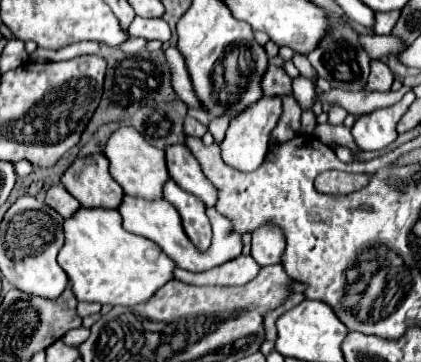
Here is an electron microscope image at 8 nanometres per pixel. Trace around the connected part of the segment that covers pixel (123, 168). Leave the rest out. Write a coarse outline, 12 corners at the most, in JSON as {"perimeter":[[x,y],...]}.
{"perimeter":[[134,127],[104,149],[126,195],[156,201],[170,175],[166,153]]}

